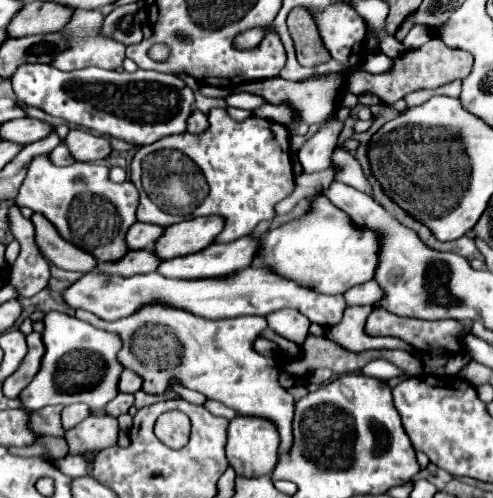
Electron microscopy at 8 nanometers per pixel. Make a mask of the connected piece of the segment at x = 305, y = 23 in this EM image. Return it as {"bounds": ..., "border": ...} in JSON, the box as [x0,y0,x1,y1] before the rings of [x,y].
{"bounds":[287,8,327,66],"border":[[[295,8],[289,18],[287,26],[291,32],[291,38],[295,42],[297,60],[301,66],[317,66],[327,60],[327,50],[319,38],[319,30],[315,28],[315,22],[311,20],[311,14],[303,8]]]}

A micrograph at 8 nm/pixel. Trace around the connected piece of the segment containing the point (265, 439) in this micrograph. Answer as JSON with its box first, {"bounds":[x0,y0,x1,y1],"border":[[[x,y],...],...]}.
{"bounds":[227,416,279,476],"border":[[[237,416],[229,422],[227,440],[227,460],[239,476],[263,476],[271,474],[279,460],[279,430],[273,422],[257,416]]]}

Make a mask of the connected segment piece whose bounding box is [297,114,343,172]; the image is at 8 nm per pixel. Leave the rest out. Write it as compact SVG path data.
M329 116L327 122L319 126L319 130L299 148L297 158L305 172L321 172L331 166L331 154L337 148L337 138L343 130L343 122Z

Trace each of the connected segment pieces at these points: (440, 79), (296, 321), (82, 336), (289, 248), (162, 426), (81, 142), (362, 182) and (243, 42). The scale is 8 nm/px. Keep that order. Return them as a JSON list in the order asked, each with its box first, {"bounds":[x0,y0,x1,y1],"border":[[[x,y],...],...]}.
[{"bounds":[345,38,473,104],"border":[[[431,38],[427,44],[423,44],[417,50],[409,50],[403,56],[393,60],[395,66],[391,72],[385,74],[369,74],[365,70],[357,70],[353,72],[353,76],[347,80],[345,90],[361,96],[365,92],[373,92],[377,94],[385,104],[395,104],[398,100],[402,99],[405,95],[421,89],[436,89],[440,86],[453,82],[457,78],[465,78],[471,72],[473,66],[473,56],[469,52],[463,50],[453,50],[447,48],[441,38]]]},{"bounds":[267,310,309,344],"border":[[[279,310],[279,312],[271,312],[267,316],[269,328],[279,334],[281,338],[287,338],[295,344],[303,344],[305,336],[309,334],[309,318],[301,316],[301,312],[297,310]]]},{"bounds":[19,312,123,412],"border":[[[49,312],[43,322],[43,342],[47,350],[41,370],[19,396],[23,410],[35,412],[49,404],[69,406],[75,402],[85,402],[91,410],[103,410],[105,404],[117,396],[117,382],[123,372],[123,366],[117,362],[117,352],[121,348],[119,336],[97,330],[65,312]]]},{"bounds":[259,196,379,294],"border":[[[317,196],[311,200],[307,214],[265,234],[259,258],[261,264],[275,268],[275,272],[301,286],[323,294],[343,294],[349,288],[365,284],[373,278],[379,264],[379,248],[379,232],[353,224],[353,220],[349,220],[349,216],[335,208],[325,196]]]},{"bounds":[155,412,191,448],"border":[[[165,412],[155,424],[155,436],[169,448],[183,448],[189,442],[191,424],[183,412]]]},{"bounds":[65,128,111,162],"border":[[[73,128],[65,140],[65,146],[71,150],[75,160],[95,162],[111,154],[111,144],[107,136],[97,136],[81,128]]]},{"bounds":[333,148,373,196],"border":[[[337,148],[335,154],[333,154],[333,164],[341,168],[339,174],[337,174],[337,178],[339,178],[341,182],[347,182],[347,184],[351,184],[355,190],[367,192],[369,196],[373,196],[373,188],[371,188],[367,176],[363,174],[361,164],[359,164],[353,156],[349,156],[345,150]]]},{"bounds":[233,28,265,48],"border":[[[251,28],[247,32],[241,32],[235,40],[233,40],[233,46],[235,48],[254,48],[261,40],[265,38],[265,28]]]}]

